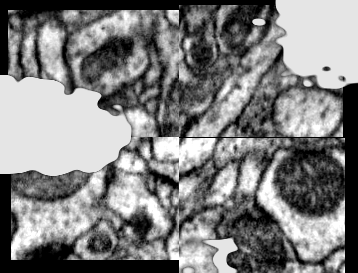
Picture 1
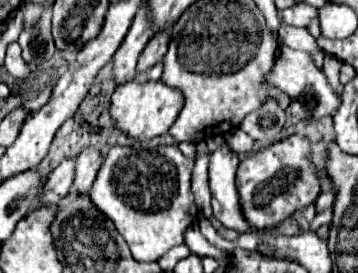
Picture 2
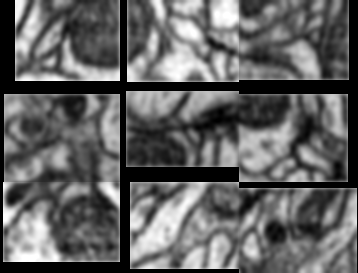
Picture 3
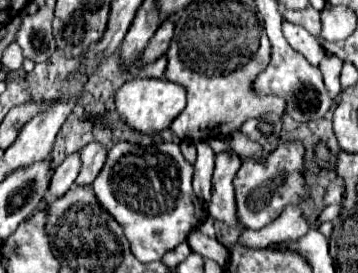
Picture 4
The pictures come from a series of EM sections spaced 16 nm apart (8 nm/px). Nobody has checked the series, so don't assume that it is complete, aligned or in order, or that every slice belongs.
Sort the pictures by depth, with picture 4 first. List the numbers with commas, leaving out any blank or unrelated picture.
4, 3, 2, 1

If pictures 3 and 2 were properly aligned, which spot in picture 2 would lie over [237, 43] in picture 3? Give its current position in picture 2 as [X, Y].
[349, 52]

